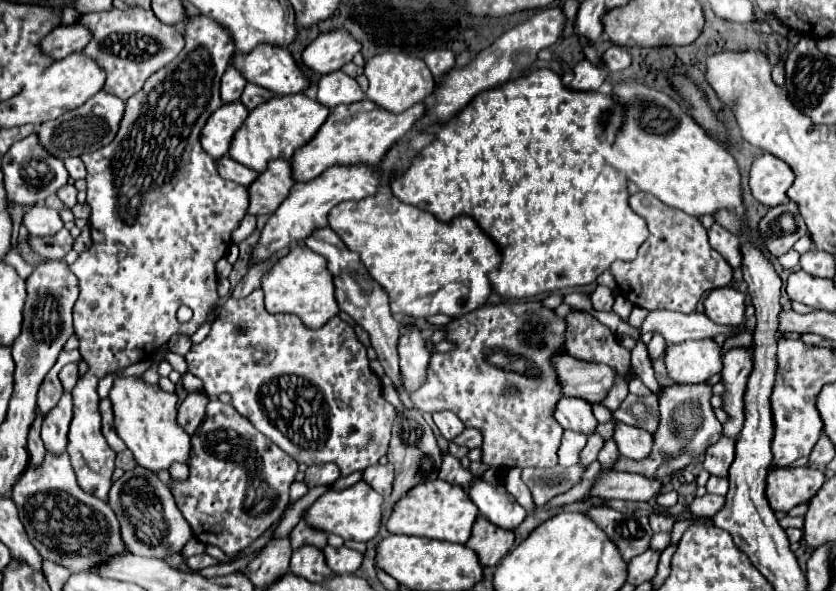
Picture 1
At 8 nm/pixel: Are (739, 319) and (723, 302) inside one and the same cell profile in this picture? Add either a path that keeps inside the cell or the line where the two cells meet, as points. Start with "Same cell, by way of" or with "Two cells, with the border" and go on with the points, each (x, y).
Same cell, by way of (729, 313)

